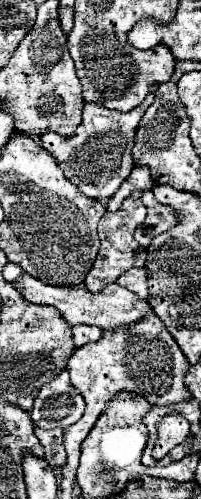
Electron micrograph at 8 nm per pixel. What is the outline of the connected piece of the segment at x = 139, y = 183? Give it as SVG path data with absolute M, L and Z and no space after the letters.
M135 166L133 172L129 174L129 178L121 184L121 188L113 194L113 198L109 200L107 204L107 210L111 212L117 212L123 204L123 200L133 192L133 190L151 190L153 188L153 180L151 180L151 174L145 166Z

